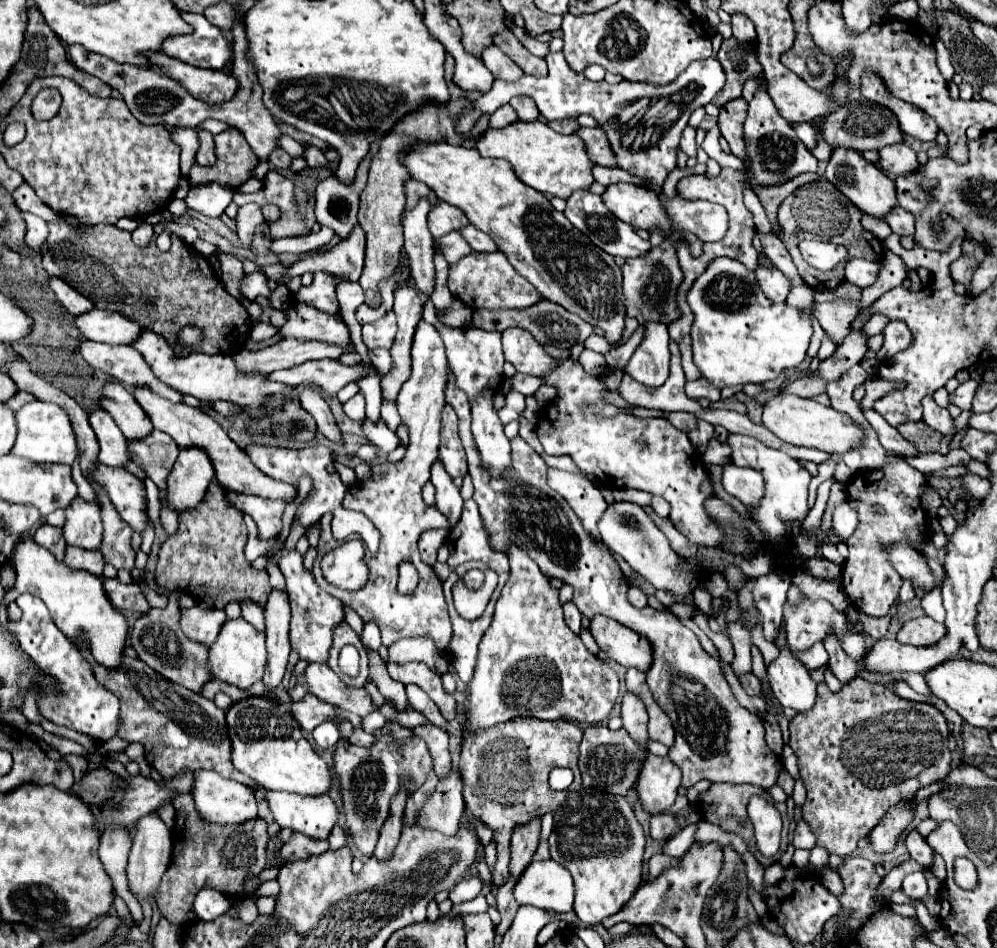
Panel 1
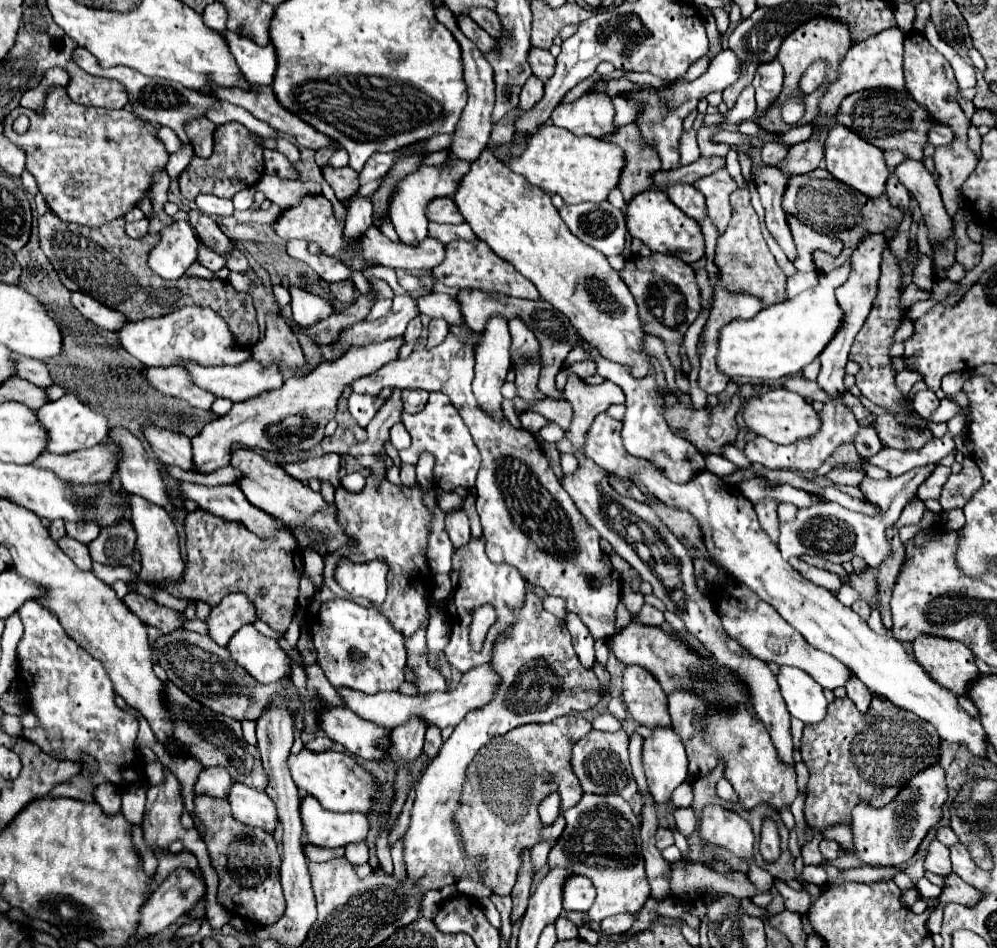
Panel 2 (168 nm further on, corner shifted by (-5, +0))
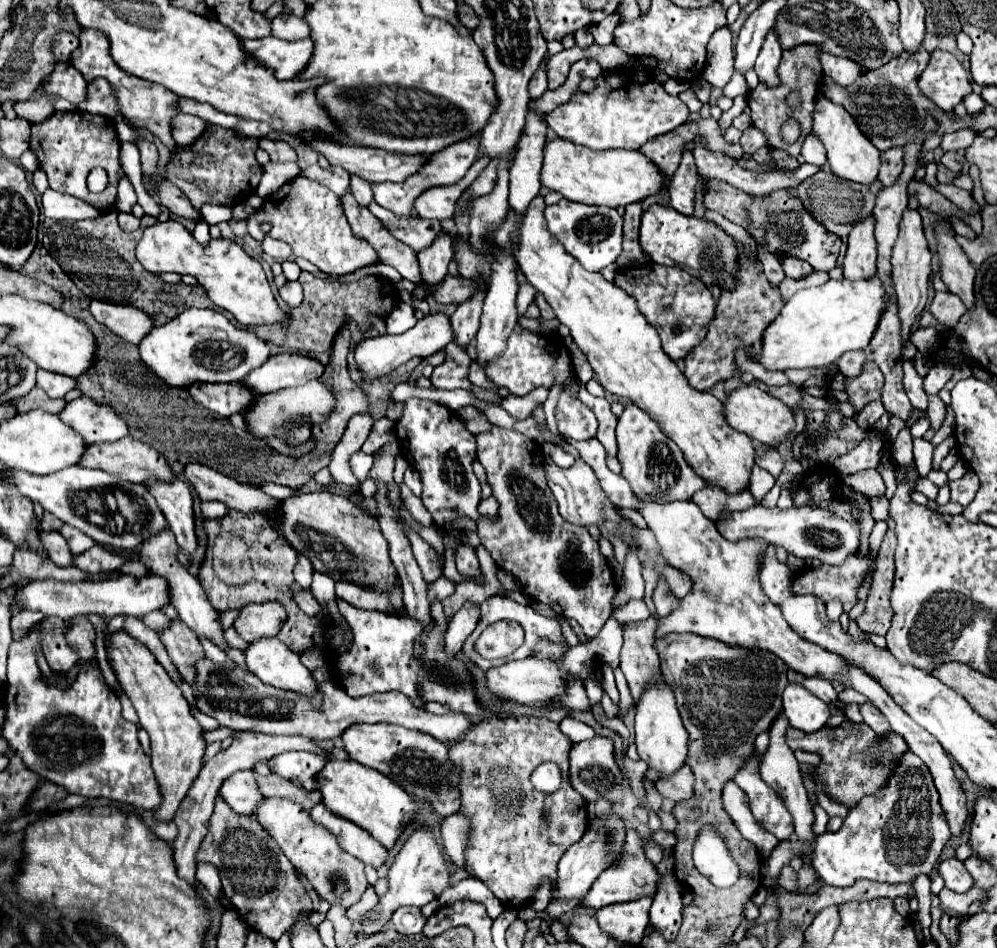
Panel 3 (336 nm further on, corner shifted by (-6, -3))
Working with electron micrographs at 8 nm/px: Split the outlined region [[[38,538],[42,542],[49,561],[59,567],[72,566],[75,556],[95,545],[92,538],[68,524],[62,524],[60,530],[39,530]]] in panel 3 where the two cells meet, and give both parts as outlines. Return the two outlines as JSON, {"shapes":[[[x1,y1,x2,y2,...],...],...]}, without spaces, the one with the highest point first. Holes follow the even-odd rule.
{"shapes":[[[62,524,59,533,69,543,70,551,73,552,75,556,80,555,83,551,87,551,95,545,92,538,82,533,79,529,71,527,71,525]],[[39,530,38,538,42,542,49,561,59,567,72,566,75,555,70,551,69,543,60,535,59,530]]]}

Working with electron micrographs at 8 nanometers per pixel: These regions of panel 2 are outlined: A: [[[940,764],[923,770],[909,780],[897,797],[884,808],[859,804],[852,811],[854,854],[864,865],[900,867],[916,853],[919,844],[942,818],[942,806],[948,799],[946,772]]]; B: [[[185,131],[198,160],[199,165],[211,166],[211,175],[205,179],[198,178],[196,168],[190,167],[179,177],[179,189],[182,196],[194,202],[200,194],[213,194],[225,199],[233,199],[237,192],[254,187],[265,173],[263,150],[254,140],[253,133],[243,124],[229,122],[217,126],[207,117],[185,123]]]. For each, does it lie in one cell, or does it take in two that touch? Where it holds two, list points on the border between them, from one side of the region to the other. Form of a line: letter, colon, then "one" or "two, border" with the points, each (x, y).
A: one
B: two, border (217, 126), (213, 132), (212, 152), (208, 158), (200, 158), (198, 160)

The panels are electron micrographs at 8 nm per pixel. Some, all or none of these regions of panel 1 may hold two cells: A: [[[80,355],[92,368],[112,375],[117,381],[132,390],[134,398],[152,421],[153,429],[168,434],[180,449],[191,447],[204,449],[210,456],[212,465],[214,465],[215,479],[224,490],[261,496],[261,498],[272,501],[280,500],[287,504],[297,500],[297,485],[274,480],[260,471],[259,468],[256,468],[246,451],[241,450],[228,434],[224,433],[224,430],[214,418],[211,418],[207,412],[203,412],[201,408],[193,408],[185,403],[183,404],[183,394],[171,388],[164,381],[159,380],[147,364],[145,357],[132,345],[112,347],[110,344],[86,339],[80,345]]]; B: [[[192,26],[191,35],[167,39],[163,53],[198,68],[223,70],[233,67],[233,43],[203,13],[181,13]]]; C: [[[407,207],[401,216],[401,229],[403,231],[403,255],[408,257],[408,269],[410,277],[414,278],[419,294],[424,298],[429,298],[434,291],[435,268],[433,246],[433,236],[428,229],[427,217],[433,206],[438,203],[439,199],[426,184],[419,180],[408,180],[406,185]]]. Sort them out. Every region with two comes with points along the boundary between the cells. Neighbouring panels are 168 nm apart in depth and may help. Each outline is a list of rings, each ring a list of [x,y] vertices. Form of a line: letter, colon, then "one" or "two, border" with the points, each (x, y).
A: two, border (130, 388), (133, 386), (143, 386), (172, 402), (181, 402)
B: one
C: two, border (432, 206), (428, 198), (422, 196), (410, 208), (406, 208)

